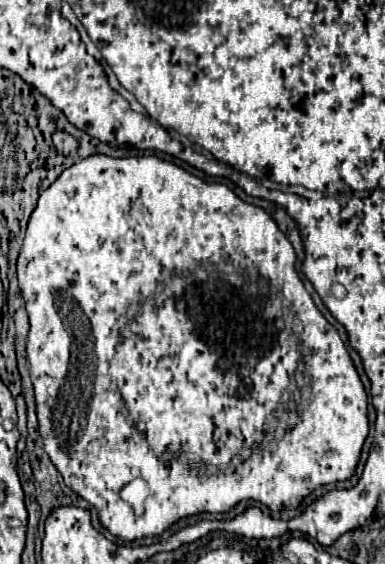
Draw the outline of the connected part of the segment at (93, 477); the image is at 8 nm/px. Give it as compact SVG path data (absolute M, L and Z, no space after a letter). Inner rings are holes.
M96 153L64 169L64 173L48 189L40 193L38 205L32 211L30 221L28 221L24 247L18 257L18 283L20 283L20 291L22 291L26 311L30 317L26 353L27 362L30 363L30 377L36 391L36 411L38 411L38 423L40 423L38 431L44 441L44 451L48 453L50 461L64 477L64 483L74 493L78 493L84 501L96 507L100 523L112 535L128 543L142 537L156 537L156 535L162 535L172 523L184 517L192 517L196 513L228 513L240 501L250 501L250 499L270 507L272 511L296 509L318 487L346 481L354 475L356 465L360 461L362 445L368 437L368 395L362 389L360 375L348 355L344 341L338 337L338 331L316 309L310 293L306 291L296 271L292 273L294 263L296 263L296 251L292 243L262 207L244 203L226 185L206 183L200 177L190 175L188 171L184 171L182 167L174 163L158 159L156 155L114 159L114 157ZM204 261L212 261L214 267L198 267ZM284 297L290 299L294 305L289 314L292 331L284 317ZM130 305L136 305L136 313L132 315L130 323L120 327L120 341L114 347L114 319L118 319L118 315L124 317L130 311ZM296 340L303 340L304 355L306 355L304 361L308 365L306 375L310 375L310 385L302 387L302 403L298 403L298 407L294 401L294 391L296 391L294 371L296 371L296 365L302 361L302 351ZM296 409L298 409L298 425L290 433L286 433L280 441L278 439L268 441L270 423L276 411L296 413ZM246 449L252 455L242 459L242 453ZM200 463L212 467L208 471L210 475L198 471ZM226 467L236 467L236 471L224 473ZM136 477L146 479L150 485L150 495L146 499L146 509L142 515L136 515L132 505L120 499L120 489Z

